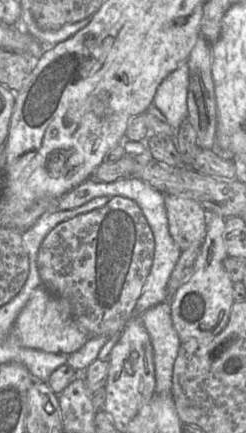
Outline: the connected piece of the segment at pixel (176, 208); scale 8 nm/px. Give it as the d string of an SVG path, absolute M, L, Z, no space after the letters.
M165 194L169 232L182 251L202 247L206 235L206 210L191 199Z

